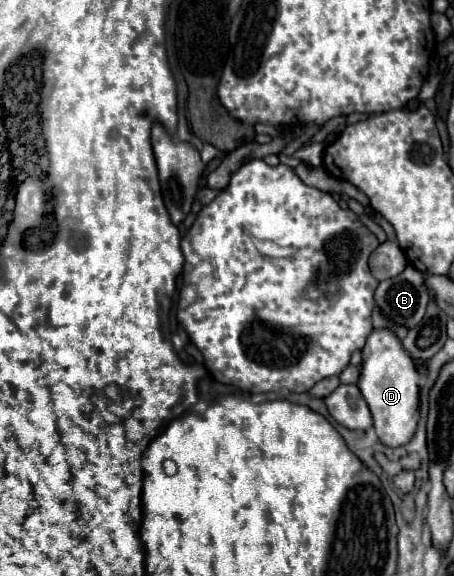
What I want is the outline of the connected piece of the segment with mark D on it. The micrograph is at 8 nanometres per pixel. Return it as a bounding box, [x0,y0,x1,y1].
[359,331,419,447]

